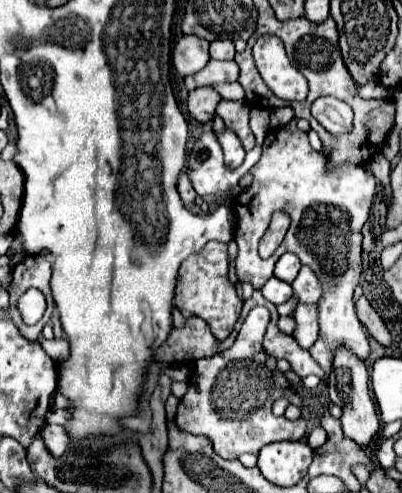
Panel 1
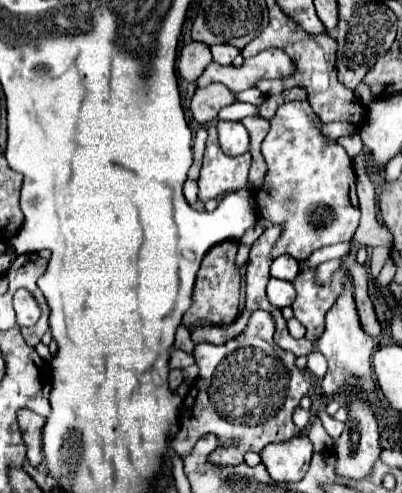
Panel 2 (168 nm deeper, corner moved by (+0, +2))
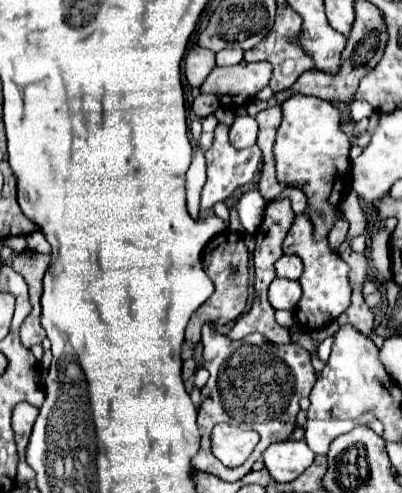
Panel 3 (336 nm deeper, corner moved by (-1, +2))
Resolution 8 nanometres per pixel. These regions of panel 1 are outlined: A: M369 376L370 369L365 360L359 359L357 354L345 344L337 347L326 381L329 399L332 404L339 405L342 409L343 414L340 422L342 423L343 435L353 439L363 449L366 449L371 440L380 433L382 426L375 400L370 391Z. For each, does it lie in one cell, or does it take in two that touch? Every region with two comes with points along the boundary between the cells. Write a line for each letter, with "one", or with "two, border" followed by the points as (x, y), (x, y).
A: one

